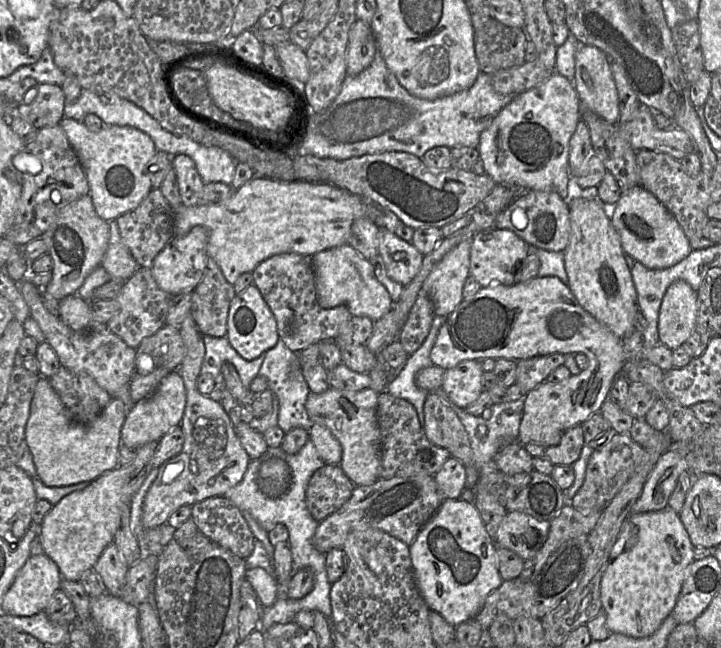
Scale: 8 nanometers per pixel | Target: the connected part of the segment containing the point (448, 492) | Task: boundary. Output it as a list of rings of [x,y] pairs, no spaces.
[[[450,457],[434,476],[437,490],[444,500],[459,499],[465,488],[465,466],[456,458]]]

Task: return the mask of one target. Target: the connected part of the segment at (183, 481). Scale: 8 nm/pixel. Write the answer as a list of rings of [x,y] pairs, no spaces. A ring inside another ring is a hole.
[[[191,314],[179,326],[179,331],[186,349],[178,369],[186,387],[186,407],[180,425],[185,440],[182,451],[159,468],[144,497],[142,523],[147,529],[167,524],[169,516],[183,505],[192,506],[209,497],[223,496],[243,480],[251,461],[220,402],[202,395],[197,389],[206,349],[203,335]]]

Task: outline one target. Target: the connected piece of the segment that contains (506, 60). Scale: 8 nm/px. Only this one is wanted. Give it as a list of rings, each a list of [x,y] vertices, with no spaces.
[[[490,18],[479,31],[474,32],[480,71],[492,75],[524,64],[527,38],[523,28],[509,27]]]

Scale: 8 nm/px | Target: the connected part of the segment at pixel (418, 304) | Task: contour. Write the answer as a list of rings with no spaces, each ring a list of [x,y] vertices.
[[[421,289],[398,340],[409,356],[415,353],[424,343],[430,332],[434,317],[433,303],[426,292]]]

